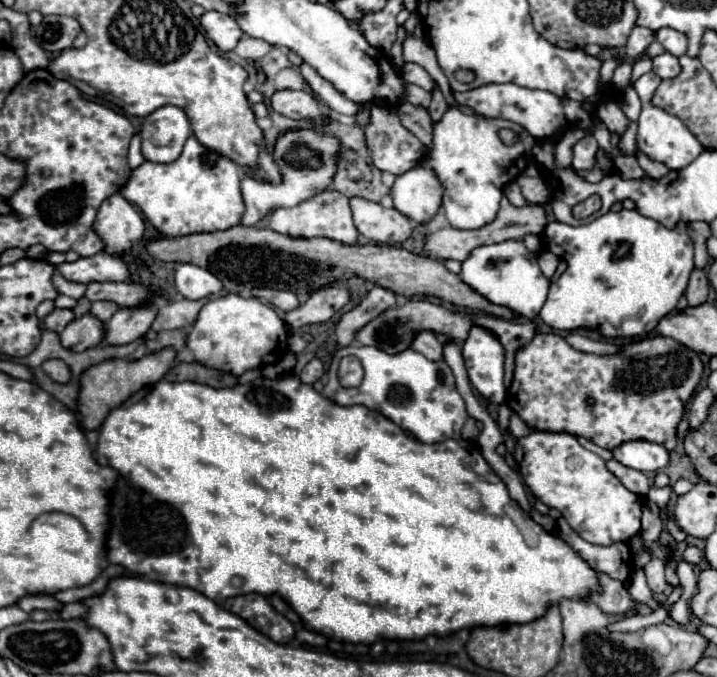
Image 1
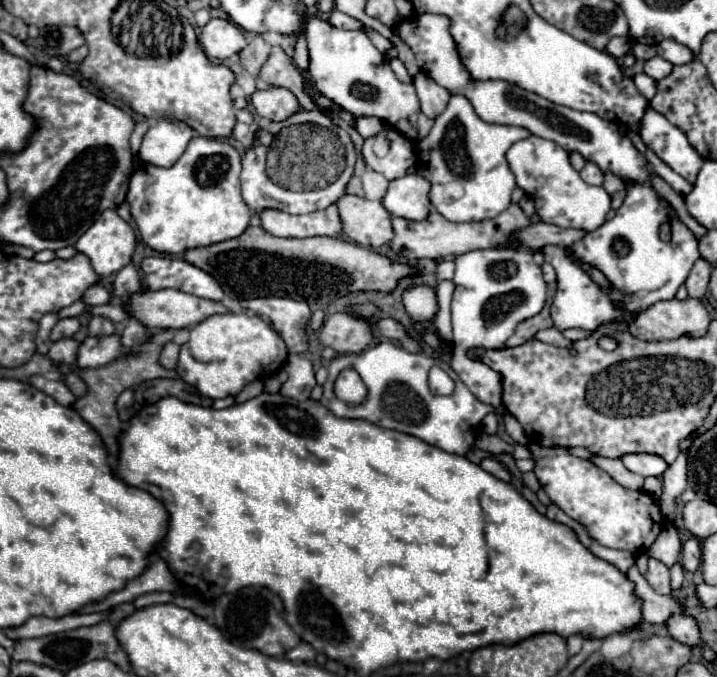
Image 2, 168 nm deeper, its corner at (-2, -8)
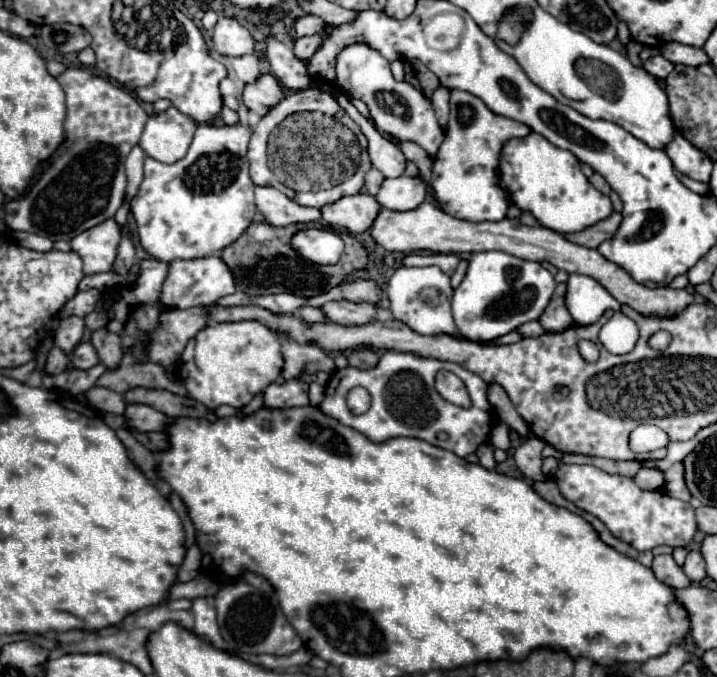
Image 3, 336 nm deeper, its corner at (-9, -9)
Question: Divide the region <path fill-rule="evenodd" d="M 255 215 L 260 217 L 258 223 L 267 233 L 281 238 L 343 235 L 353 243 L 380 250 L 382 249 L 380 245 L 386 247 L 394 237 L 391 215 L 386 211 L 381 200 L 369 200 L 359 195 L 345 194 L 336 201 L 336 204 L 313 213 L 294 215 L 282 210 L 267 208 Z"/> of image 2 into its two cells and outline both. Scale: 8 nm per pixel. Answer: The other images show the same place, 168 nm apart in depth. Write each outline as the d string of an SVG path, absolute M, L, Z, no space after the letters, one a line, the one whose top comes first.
M345 194L336 201L336 206L342 222L341 235L347 240L376 250L392 241L391 215L381 200Z
M336 204L307 214L294 215L282 210L267 208L255 215L260 217L259 225L275 237L335 237L341 235L342 232L342 222Z

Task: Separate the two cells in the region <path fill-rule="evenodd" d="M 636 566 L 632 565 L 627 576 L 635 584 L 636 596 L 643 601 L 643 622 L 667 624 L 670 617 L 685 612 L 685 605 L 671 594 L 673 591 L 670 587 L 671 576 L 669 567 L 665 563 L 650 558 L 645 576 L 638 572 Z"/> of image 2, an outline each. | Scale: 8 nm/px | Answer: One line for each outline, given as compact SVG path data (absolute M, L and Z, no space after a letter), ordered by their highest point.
M654 558L649 559L648 571L645 574L645 579L652 589L664 595L671 594L673 590L670 587L670 578L669 567L665 565L665 563Z
M637 565L627 572L629 580L635 584L636 596L643 601L642 604L642 620L645 623L667 624L668 619L673 615L685 612L685 605L672 596L672 594L664 595L652 589L645 579L645 576L638 572Z

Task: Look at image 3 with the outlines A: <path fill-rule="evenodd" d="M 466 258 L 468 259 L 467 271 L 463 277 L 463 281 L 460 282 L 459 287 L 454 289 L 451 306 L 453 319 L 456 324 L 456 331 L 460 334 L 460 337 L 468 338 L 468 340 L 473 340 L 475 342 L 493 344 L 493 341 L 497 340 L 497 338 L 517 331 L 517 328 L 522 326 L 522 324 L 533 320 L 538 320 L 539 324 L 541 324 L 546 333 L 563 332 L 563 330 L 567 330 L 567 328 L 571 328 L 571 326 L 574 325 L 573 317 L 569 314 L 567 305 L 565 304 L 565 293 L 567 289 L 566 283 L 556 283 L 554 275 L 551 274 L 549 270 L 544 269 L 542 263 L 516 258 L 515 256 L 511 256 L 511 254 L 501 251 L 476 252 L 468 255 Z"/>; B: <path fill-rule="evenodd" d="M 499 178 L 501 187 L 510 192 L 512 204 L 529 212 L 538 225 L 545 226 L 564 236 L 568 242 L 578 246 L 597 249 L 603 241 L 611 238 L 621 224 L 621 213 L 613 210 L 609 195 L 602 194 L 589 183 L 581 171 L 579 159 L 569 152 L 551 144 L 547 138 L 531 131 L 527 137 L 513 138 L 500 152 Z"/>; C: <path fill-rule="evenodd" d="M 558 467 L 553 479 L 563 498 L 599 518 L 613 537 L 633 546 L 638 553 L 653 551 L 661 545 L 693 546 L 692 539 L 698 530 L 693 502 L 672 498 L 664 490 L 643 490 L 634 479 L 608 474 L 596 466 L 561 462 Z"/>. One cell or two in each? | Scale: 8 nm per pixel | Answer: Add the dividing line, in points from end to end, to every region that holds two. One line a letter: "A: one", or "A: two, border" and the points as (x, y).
A: two, border (556, 283), (550, 300), (540, 313), (538, 319)
B: two, border (613, 210), (607, 217), (583, 229), (561, 234)
C: one

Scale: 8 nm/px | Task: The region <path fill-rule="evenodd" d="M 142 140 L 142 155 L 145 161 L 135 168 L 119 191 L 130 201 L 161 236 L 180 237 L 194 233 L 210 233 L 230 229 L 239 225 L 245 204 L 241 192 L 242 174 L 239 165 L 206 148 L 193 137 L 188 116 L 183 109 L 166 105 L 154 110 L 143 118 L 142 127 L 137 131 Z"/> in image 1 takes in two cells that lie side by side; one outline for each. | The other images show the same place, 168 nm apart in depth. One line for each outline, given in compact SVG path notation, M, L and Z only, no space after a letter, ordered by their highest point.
M174 105L160 107L144 117L137 132L142 138L142 155L158 164L176 161L185 141L193 136L186 112Z
M190 136L180 157L172 163L158 164L145 160L135 168L119 191L130 201L161 236L180 237L210 233L239 225L245 204L241 192L239 165L216 154Z

